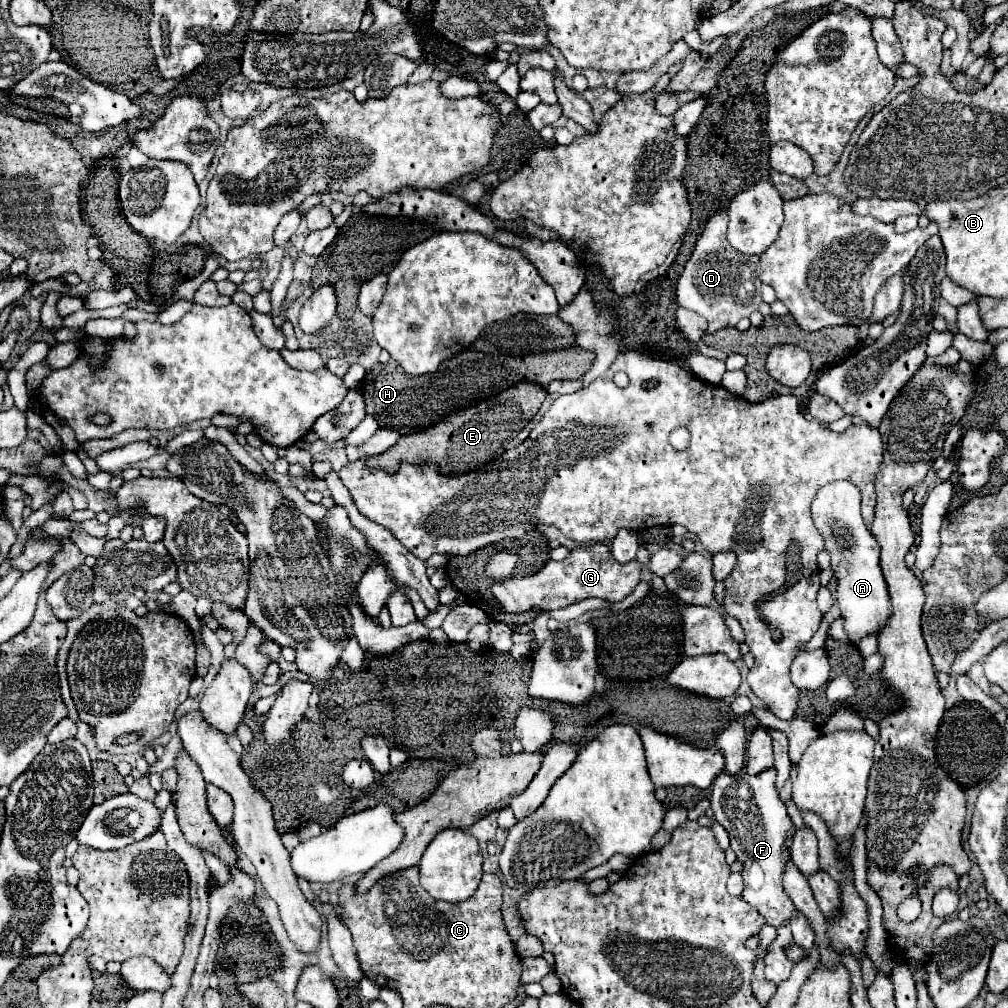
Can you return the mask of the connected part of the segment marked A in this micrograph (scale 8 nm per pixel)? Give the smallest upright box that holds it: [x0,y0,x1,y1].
[811,482,891,644]

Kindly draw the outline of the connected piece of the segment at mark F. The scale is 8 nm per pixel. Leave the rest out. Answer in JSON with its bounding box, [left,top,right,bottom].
[709,768,797,928]

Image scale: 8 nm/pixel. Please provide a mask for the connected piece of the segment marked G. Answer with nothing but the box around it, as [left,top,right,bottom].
[491,544,641,614]

